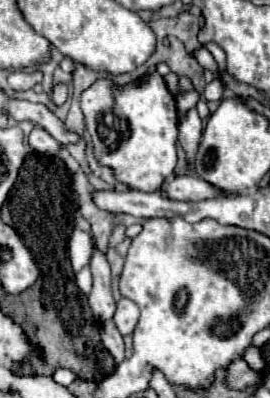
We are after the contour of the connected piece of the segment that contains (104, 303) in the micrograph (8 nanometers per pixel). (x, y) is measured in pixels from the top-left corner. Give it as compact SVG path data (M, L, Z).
M95 250L95 256L89 262L93 272L93 290L89 294L89 304L93 310L93 316L97 320L113 318L115 314L115 300L111 294L111 270L107 258Z

